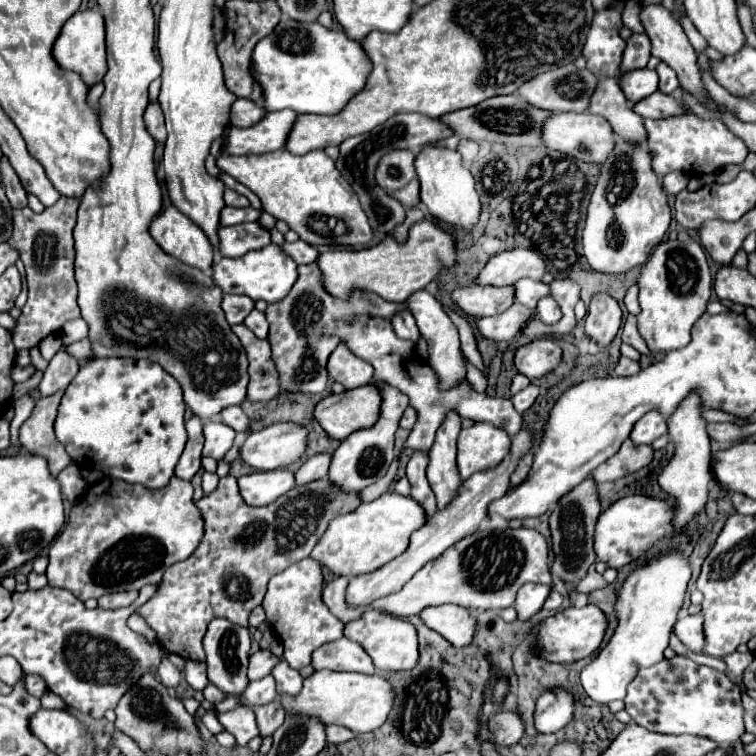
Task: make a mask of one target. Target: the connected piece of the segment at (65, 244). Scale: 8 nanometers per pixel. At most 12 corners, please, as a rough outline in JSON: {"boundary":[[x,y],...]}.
{"boundary":[[77,197],[13,211],[27,303],[11,329],[31,349],[79,317]]}

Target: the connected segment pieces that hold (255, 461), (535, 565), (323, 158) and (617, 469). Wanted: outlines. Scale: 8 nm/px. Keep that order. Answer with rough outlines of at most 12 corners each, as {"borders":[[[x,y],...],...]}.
{"borders":[[[293,421],[245,439],[241,459],[259,471],[293,465],[309,431]],[[481,529],[371,603],[397,617],[433,605],[505,609],[551,585],[533,529]],[[323,149],[217,167],[309,245],[373,237]],[[627,439],[617,455],[599,465],[599,485],[647,467],[653,447]]]}

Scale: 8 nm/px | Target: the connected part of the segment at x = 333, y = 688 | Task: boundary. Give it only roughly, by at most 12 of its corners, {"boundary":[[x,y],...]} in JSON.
{"boundary":[[315,671],[285,713],[353,733],[381,727],[393,707],[379,675]]}

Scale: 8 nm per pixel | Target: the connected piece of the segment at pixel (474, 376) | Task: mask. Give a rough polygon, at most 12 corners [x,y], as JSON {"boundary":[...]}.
{"boundary":[[467,359],[467,379],[475,391],[483,393],[487,387],[485,377],[477,367],[469,365]]}

